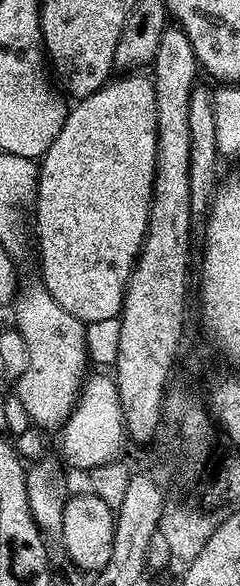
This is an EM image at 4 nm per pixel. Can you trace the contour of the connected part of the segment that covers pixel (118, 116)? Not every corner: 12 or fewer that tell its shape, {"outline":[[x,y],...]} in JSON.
{"outline":[[152,79],[68,109],[39,160],[40,283],[120,317],[157,165]]}

